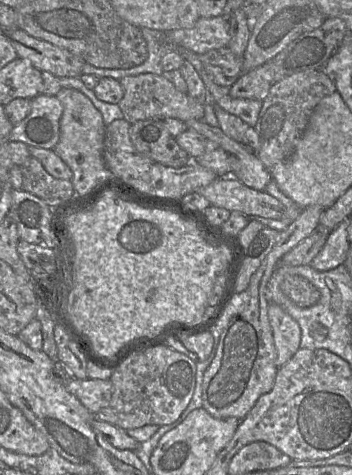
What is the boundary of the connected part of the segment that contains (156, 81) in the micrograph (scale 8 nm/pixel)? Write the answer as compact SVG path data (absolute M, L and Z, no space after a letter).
M141 73L127 75L119 80L123 88L123 97L118 106L123 119L130 124L140 120L175 118L183 122L189 120L203 120L204 105L176 89L174 84L163 75Z

